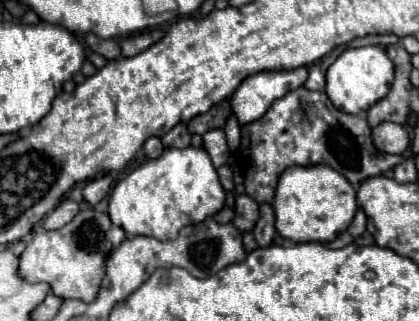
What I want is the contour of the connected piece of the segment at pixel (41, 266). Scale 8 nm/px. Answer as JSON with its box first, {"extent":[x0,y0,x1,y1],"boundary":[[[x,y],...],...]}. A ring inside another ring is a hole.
{"extent":[19,208,125,302],"boundary":[[[93,208],[81,210],[67,226],[51,232],[37,232],[27,244],[25,252],[19,256],[19,274],[27,282],[47,282],[59,298],[77,298],[83,302],[93,302],[101,288],[105,276],[105,266],[109,254],[125,240],[125,232],[113,226],[105,212]]]}

